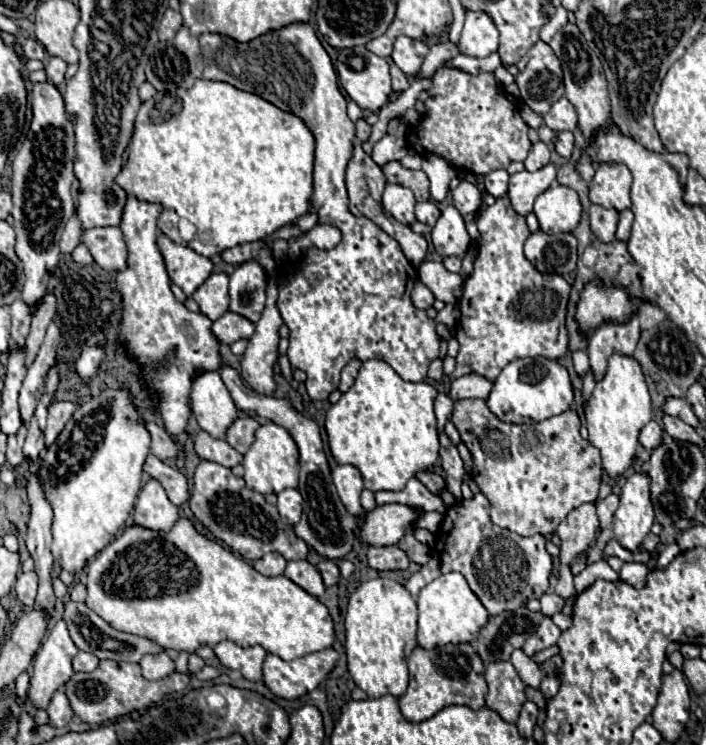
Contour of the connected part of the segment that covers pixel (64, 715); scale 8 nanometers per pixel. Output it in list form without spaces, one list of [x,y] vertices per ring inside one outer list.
[[[58,689],[54,693],[54,697],[52,697],[52,701],[50,701],[50,705],[48,705],[46,711],[48,711],[48,717],[50,717],[50,725],[52,727],[64,727],[74,717],[72,707],[68,707],[68,697],[64,695],[62,689]]]

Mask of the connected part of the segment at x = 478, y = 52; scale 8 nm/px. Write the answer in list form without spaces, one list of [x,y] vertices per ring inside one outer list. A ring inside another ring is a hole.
[[[466,11],[466,21],[460,37],[462,53],[472,57],[486,57],[498,49],[500,33],[484,11]]]

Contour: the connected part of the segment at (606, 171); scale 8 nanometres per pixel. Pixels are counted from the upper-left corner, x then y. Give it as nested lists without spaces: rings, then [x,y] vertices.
[[[600,165],[596,169],[596,175],[590,181],[590,201],[602,207],[612,207],[618,213],[630,209],[630,185],[632,185],[632,175],[628,167],[624,165]]]

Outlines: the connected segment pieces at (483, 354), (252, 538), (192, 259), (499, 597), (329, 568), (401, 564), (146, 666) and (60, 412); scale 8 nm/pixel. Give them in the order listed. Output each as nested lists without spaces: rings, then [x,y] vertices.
[[[500,197],[480,217],[478,231],[480,241],[474,271],[466,279],[462,299],[458,301],[462,313],[456,325],[456,339],[460,343],[460,351],[456,357],[456,369],[452,373],[452,379],[462,377],[466,373],[480,373],[486,379],[494,381],[500,375],[500,371],[516,357],[538,357],[538,355],[550,359],[564,357],[568,353],[566,307],[572,285],[568,285],[568,281],[562,275],[542,275],[540,271],[536,271],[536,267],[532,267],[532,263],[528,263],[524,255],[524,241],[530,235],[526,217],[516,215],[516,211],[512,211],[512,203],[508,203],[508,197]]]
[[[202,461],[196,467],[190,509],[194,517],[202,523],[202,527],[214,535],[214,539],[226,543],[248,561],[256,561],[270,551],[284,555],[286,561],[308,557],[308,545],[296,537],[294,527],[288,527],[288,523],[280,519],[278,509],[266,503],[266,499],[258,491],[246,487],[244,479],[236,477],[224,465]]]
[[[158,235],[158,247],[162,251],[168,277],[172,283],[182,287],[186,295],[192,295],[212,273],[214,265],[208,257],[192,251],[186,245],[178,245],[166,235]]]
[[[476,493],[472,499],[456,501],[448,513],[444,513],[436,533],[436,545],[430,551],[430,561],[406,581],[406,589],[416,597],[426,583],[436,579],[436,575],[458,571],[466,577],[470,589],[476,593],[488,613],[498,615],[502,611],[514,611],[526,605],[528,599],[538,599],[542,593],[546,593],[552,573],[552,557],[546,551],[546,539],[542,535],[520,537],[512,531],[496,527],[488,517],[488,499],[478,495],[482,493]]]
[[[322,559],[316,567],[318,567],[318,571],[320,571],[320,575],[322,575],[326,587],[338,583],[338,579],[340,579],[340,571],[338,571],[338,567],[336,567],[334,561],[330,561],[330,559]]]
[[[368,547],[368,565],[378,571],[408,569],[408,555],[400,547]]]
[[[164,651],[158,655],[144,655],[140,661],[140,667],[146,679],[162,679],[174,673],[174,661]]]
[[[60,401],[60,403],[52,403],[50,405],[48,423],[46,423],[46,429],[44,429],[46,447],[52,447],[52,443],[56,443],[56,437],[60,435],[64,425],[70,421],[74,409],[76,409],[76,405],[68,403],[68,401]]]

